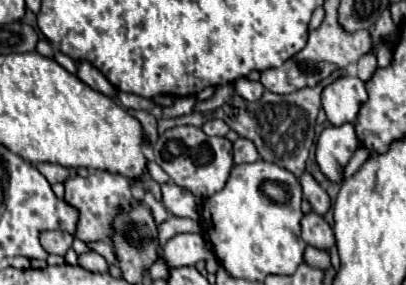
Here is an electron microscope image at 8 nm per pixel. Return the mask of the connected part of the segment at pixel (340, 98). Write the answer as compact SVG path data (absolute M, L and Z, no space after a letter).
M355 75L337 77L321 93L321 103L327 113L327 119L333 125L355 123L361 103L367 99L365 85Z

